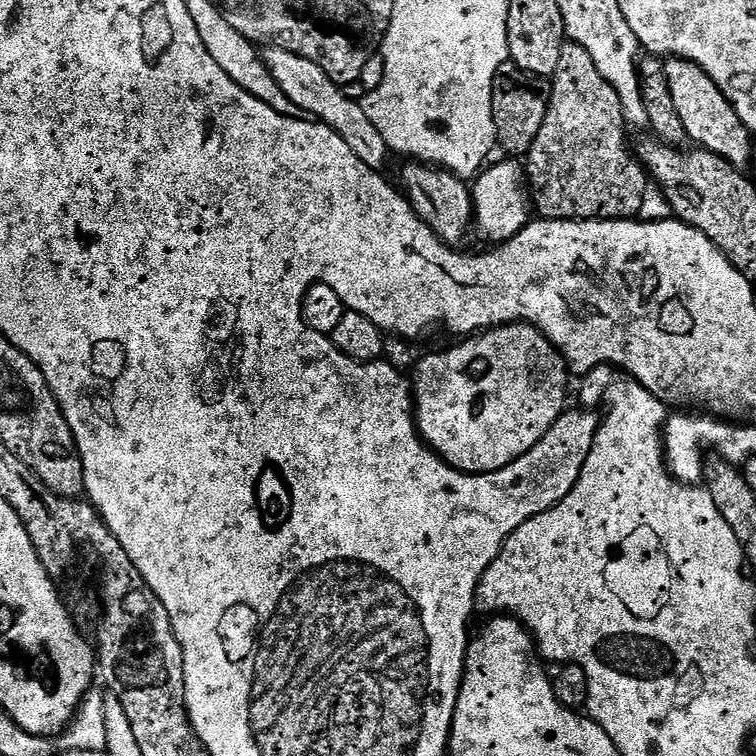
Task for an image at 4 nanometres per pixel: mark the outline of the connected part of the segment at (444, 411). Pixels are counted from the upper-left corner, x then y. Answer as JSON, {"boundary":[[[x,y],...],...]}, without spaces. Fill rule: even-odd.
{"boundary":[[[517,322],[490,328],[417,362],[416,373],[410,376],[416,426],[425,445],[457,472],[497,472],[527,454],[564,413],[568,379],[570,373],[564,357],[533,324]]]}

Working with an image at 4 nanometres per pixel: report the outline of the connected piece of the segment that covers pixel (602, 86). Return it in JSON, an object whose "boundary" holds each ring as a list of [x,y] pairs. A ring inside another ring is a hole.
{"boundary":[[[566,42],[562,46],[562,58],[558,58],[558,70],[550,77],[552,93],[546,110],[546,118],[542,118],[542,126],[538,130],[538,138],[534,138],[534,146],[526,154],[526,171],[528,174],[528,186],[530,189],[530,200],[541,217],[546,220],[630,220],[639,217],[642,210],[642,197],[650,186],[650,177],[643,164],[640,163],[637,153],[628,149],[628,132],[622,102],[618,98],[618,90],[602,78],[598,66],[594,66],[594,58],[590,53],[582,50],[582,46]]]}

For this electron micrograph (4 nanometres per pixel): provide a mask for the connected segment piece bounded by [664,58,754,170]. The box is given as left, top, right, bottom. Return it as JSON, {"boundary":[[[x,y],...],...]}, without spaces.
{"boundary":[[[672,58],[664,65],[666,78],[670,78],[670,94],[674,94],[674,106],[682,117],[682,126],[686,126],[686,134],[693,145],[707,149],[730,162],[735,168],[747,169],[752,160],[753,133],[738,118],[734,106],[718,90],[718,86],[710,78],[710,74],[689,60]]]}

